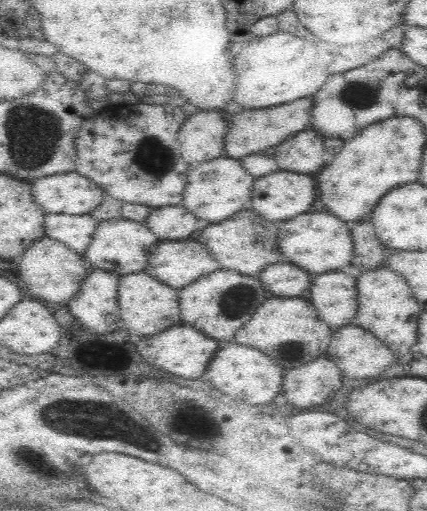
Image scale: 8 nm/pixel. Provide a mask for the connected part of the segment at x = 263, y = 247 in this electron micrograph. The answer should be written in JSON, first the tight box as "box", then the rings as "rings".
{"box":[195,207,281,277],"rings":[[[249,207],[233,214],[227,220],[215,224],[201,224],[195,238],[204,244],[223,269],[234,270],[251,277],[255,277],[267,264],[279,262],[281,258],[277,246],[277,228],[271,222],[263,222],[263,218],[255,215]]]}

